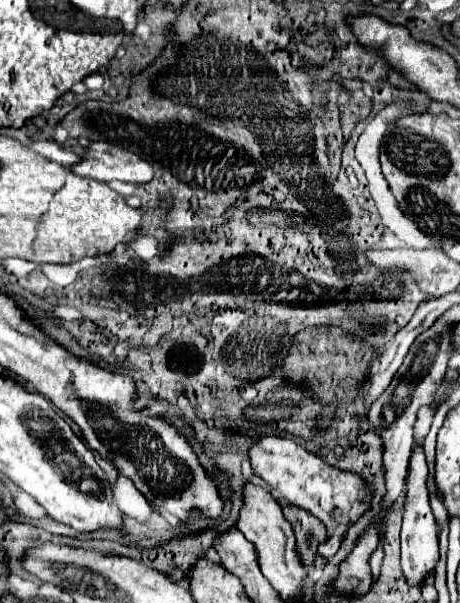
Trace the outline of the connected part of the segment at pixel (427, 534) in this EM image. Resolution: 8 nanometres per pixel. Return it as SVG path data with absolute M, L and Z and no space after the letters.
M414 446L408 476L406 476L406 502L404 502L404 522L402 522L402 570L412 586L420 586L426 580L426 574L438 564L438 538L434 514L428 500L428 464L422 446Z

